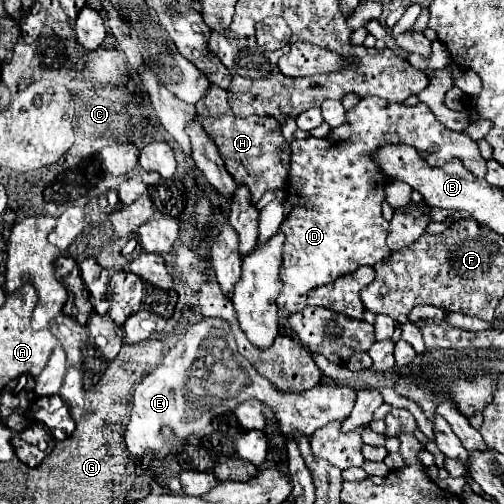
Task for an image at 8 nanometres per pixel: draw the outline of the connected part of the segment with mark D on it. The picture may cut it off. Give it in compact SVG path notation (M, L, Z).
M366 97L346 111L346 117L348 121L324 139L308 137L290 143L286 215L280 223L286 243L282 247L284 287L276 299L278 311L302 311L310 289L328 285L362 265L374 265L390 253L386 245L388 221L382 221L380 209L388 179L372 161L372 151L386 143L410 143L420 151L438 145L440 151L426 155L426 163L440 167L450 159L460 159L476 177L486 175L486 161L480 157L476 141L464 133L446 129L424 103L406 107L402 103Z

